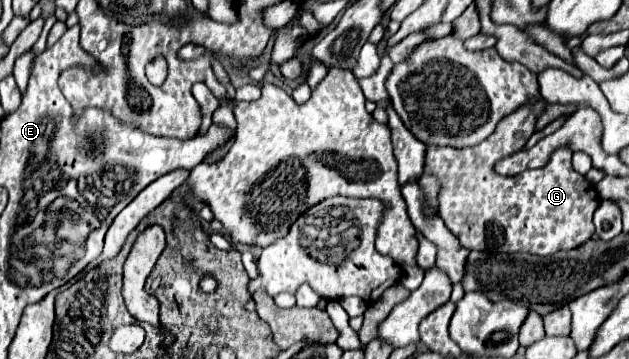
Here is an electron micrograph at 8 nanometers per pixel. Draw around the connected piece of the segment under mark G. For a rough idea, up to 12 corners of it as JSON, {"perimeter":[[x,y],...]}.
{"perimeter":[[528,110],[478,146],[428,146],[440,218],[464,248],[552,256],[594,234],[570,150],[498,176]]}

